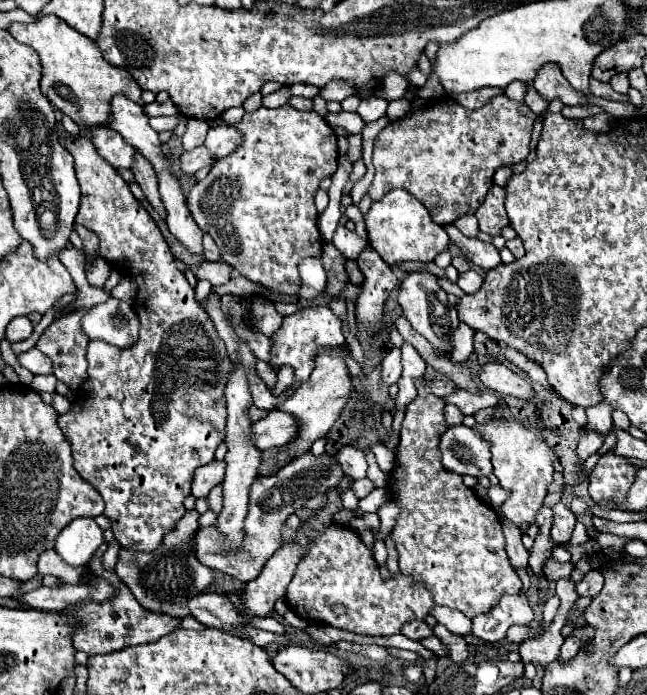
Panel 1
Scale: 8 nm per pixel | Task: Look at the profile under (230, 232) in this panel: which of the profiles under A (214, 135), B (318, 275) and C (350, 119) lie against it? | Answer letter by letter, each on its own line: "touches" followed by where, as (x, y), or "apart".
A: touches (237, 144)
B: touches (298, 263)
C: touches (328, 123)

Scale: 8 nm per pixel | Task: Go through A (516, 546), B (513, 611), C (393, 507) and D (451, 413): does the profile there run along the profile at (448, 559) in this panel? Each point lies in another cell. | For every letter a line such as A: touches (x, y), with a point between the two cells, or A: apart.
A: touches (505, 546)
B: touches (495, 603)
C: touches (399, 514)
D: touches (444, 417)

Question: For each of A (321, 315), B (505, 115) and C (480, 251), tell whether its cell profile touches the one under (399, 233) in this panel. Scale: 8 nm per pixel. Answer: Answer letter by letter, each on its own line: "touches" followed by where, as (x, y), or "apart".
A: apart
B: touches (414, 198)
C: touches (447, 234)

